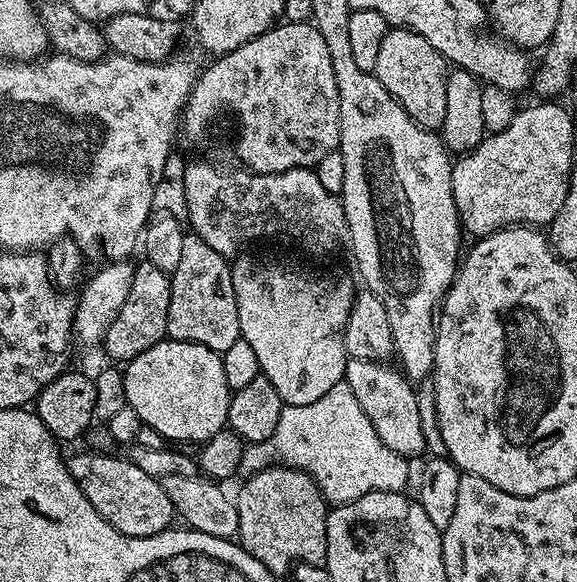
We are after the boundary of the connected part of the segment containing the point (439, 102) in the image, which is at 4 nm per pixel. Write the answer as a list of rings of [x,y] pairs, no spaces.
[[[406,27],[392,28],[379,45],[379,57],[375,60],[373,74],[403,105],[407,117],[429,131],[437,131],[443,125],[443,113],[447,109],[447,77],[451,67],[439,49],[433,48],[419,33]]]

